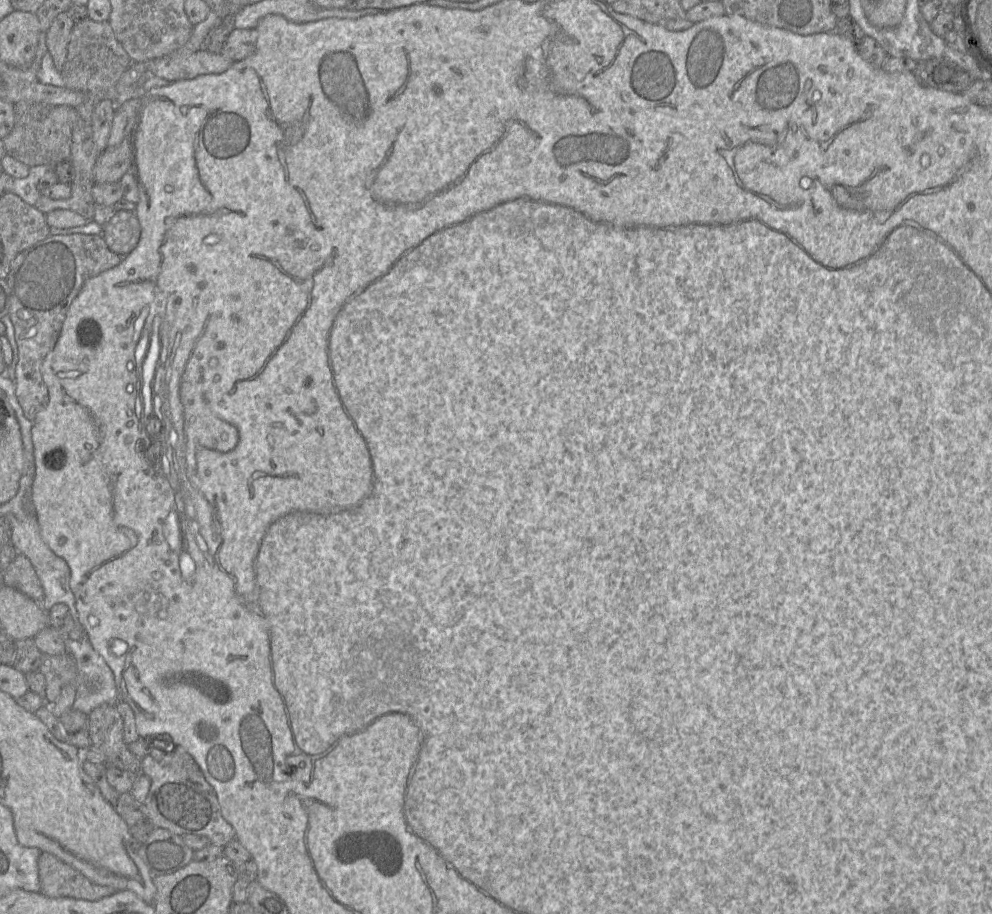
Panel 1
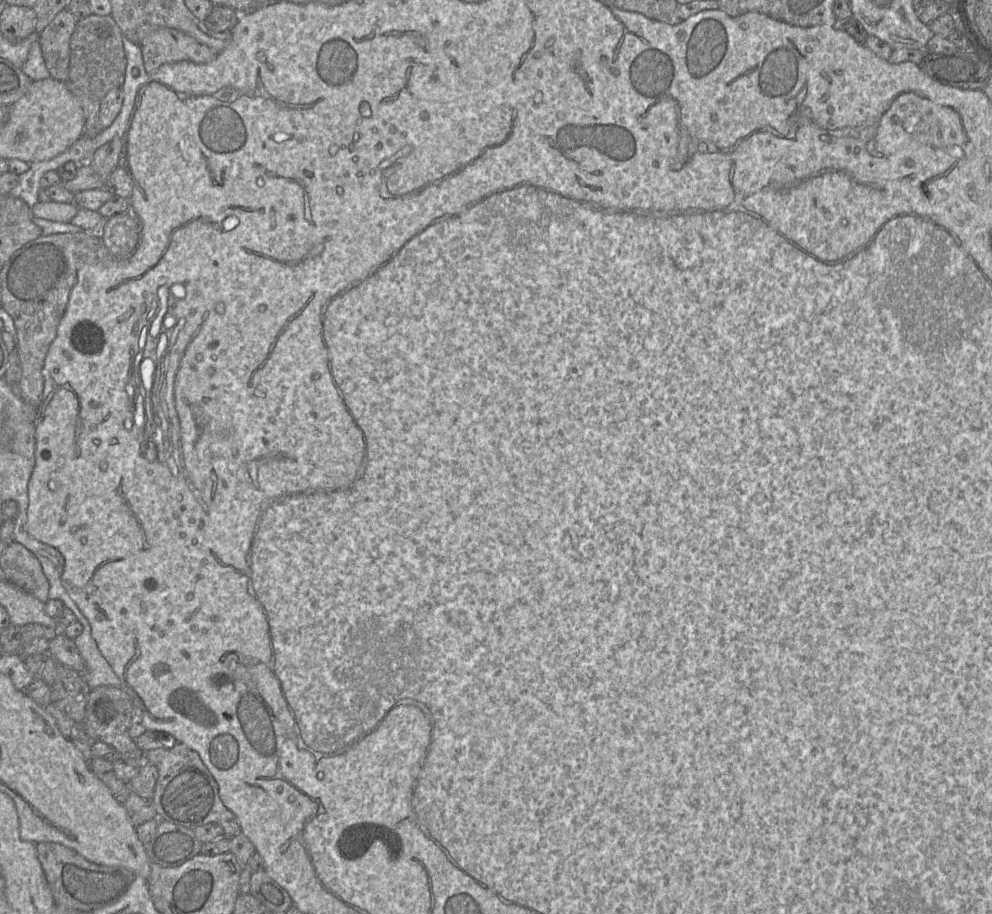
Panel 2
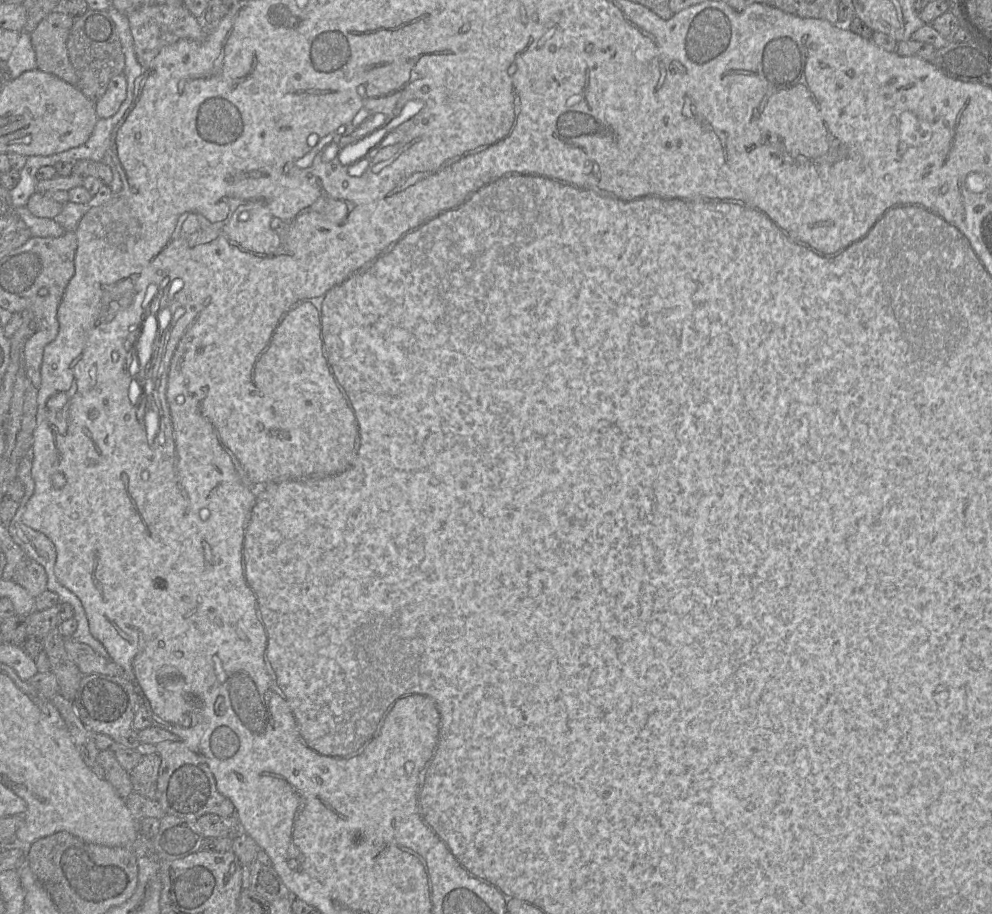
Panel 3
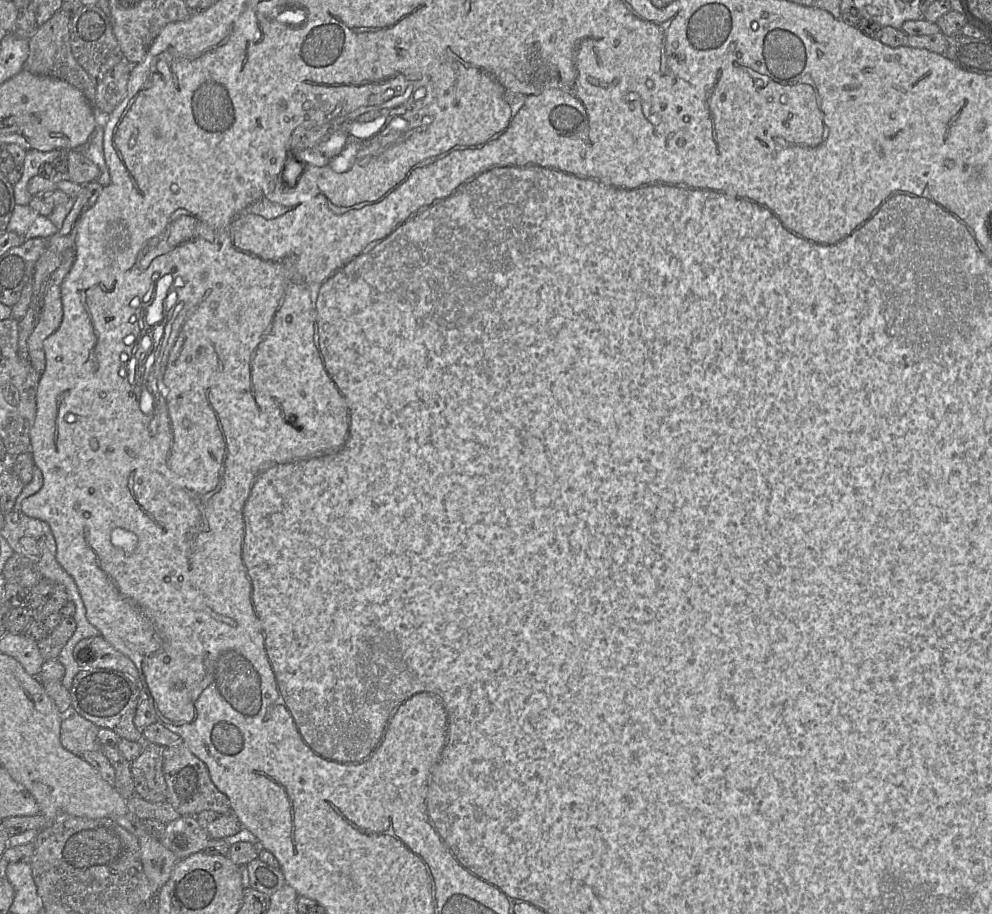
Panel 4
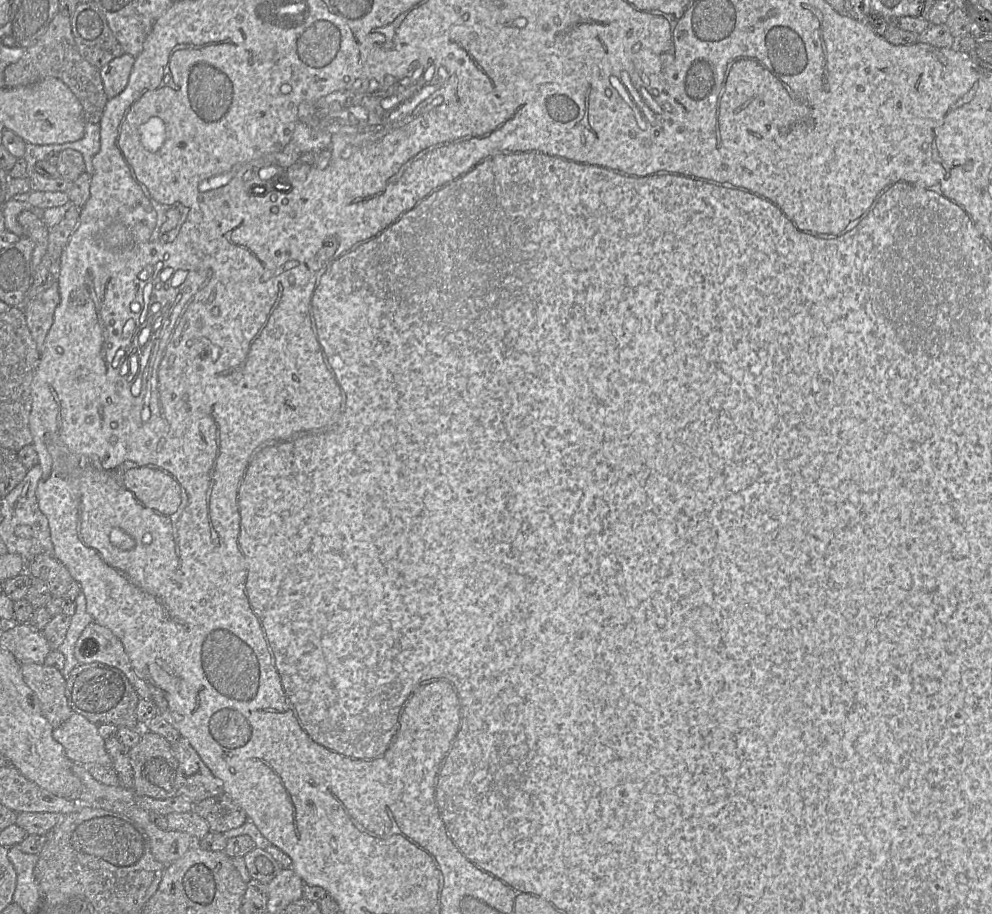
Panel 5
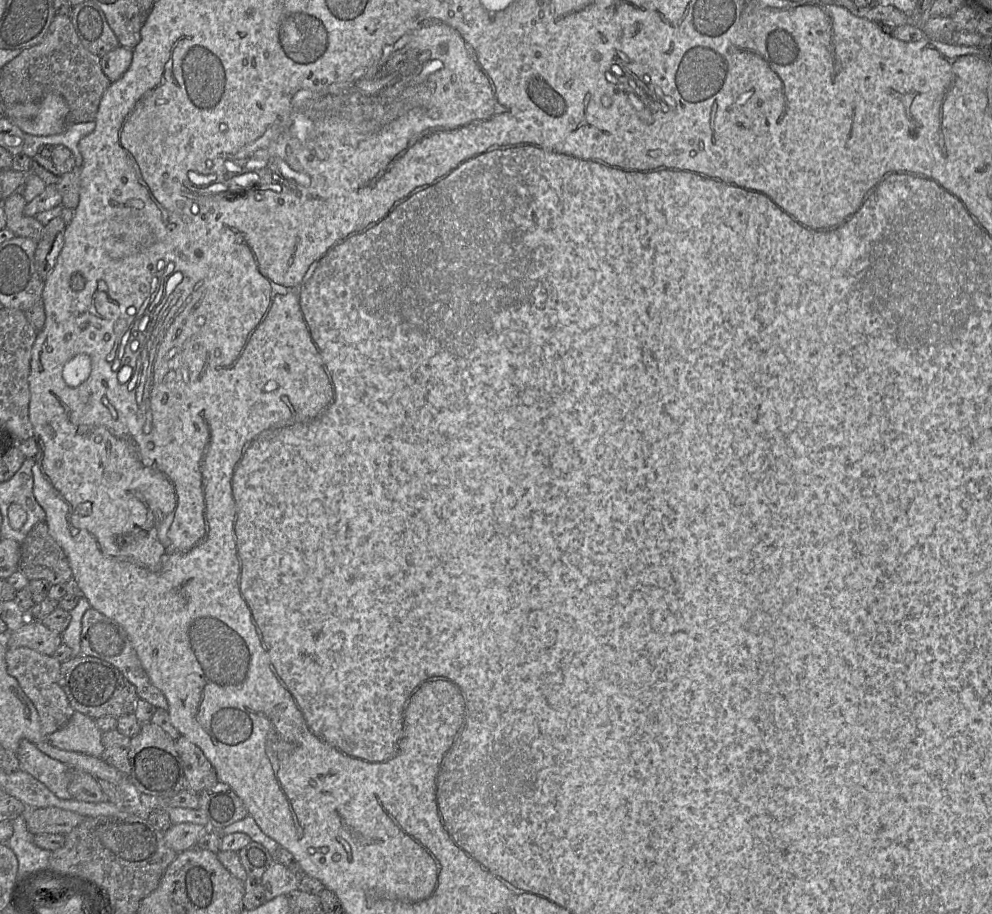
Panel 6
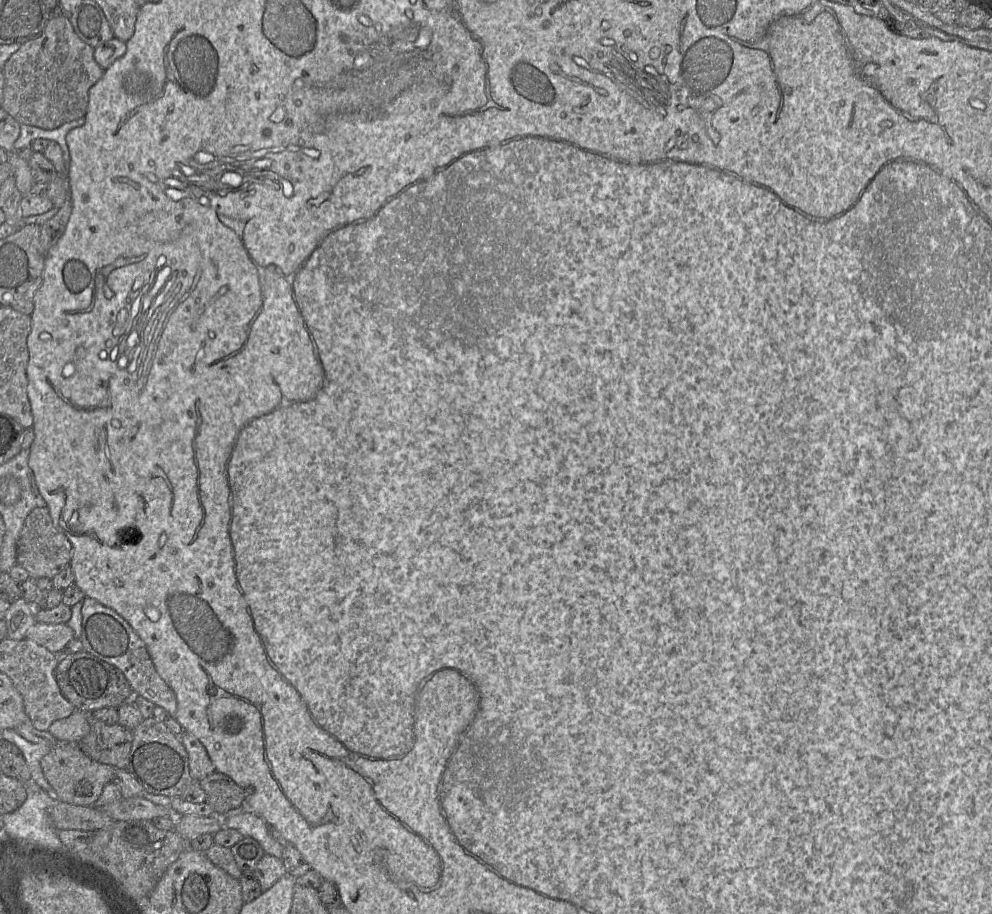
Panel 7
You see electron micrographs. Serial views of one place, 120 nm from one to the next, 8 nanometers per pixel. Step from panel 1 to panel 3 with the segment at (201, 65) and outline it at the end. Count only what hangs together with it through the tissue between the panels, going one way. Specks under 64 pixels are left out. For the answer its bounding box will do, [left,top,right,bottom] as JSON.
[127,5,206,68]

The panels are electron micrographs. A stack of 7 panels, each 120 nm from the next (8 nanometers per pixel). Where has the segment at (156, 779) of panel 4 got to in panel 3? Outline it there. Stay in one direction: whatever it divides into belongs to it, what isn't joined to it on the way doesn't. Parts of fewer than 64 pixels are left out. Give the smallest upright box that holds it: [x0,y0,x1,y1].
[130,752,161,800]

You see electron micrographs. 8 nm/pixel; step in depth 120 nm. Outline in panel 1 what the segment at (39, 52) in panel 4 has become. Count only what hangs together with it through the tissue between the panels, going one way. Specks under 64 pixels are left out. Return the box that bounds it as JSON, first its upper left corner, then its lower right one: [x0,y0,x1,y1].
[46,12,74,71]

